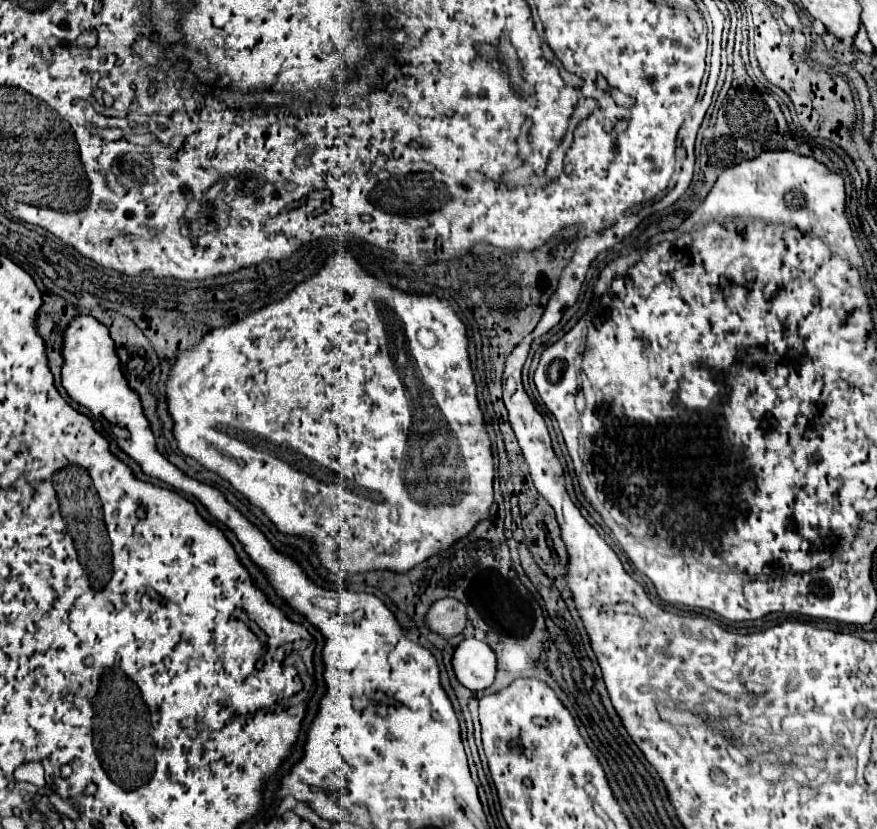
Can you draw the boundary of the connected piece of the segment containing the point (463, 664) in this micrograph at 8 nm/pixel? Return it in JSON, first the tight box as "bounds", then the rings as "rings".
{"bounds":[453,639,495,691],"rings":[[[465,639],[453,653],[453,671],[457,681],[471,689],[483,691],[495,679],[495,653],[491,647],[477,639]]]}

